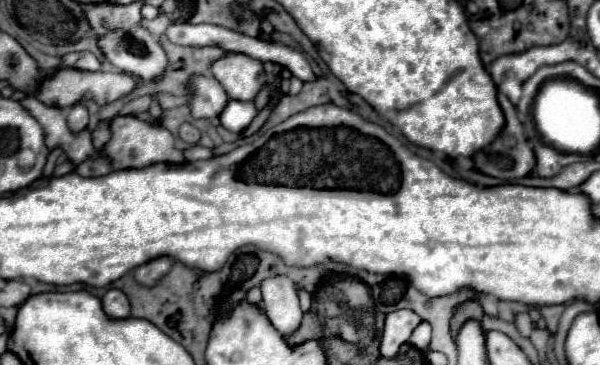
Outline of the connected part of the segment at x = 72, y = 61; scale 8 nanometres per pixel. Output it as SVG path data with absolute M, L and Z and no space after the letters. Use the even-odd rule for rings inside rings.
M74 52L74 54L62 56L62 64L56 70L60 70L60 68L76 68L76 70L82 70L82 72L98 72L100 62L90 52Z

